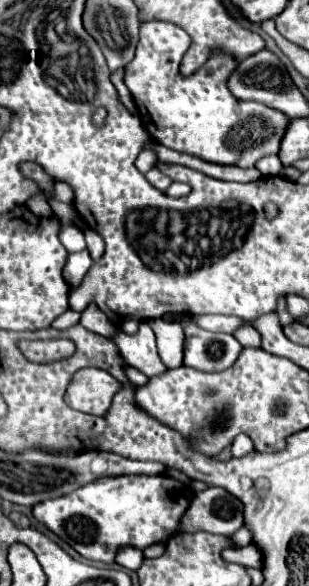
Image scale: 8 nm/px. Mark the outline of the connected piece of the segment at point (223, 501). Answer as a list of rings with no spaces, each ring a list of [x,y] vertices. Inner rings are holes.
[[[208,487],[194,495],[182,519],[182,531],[208,531],[218,535],[234,535],[244,525],[244,505],[222,487]]]

